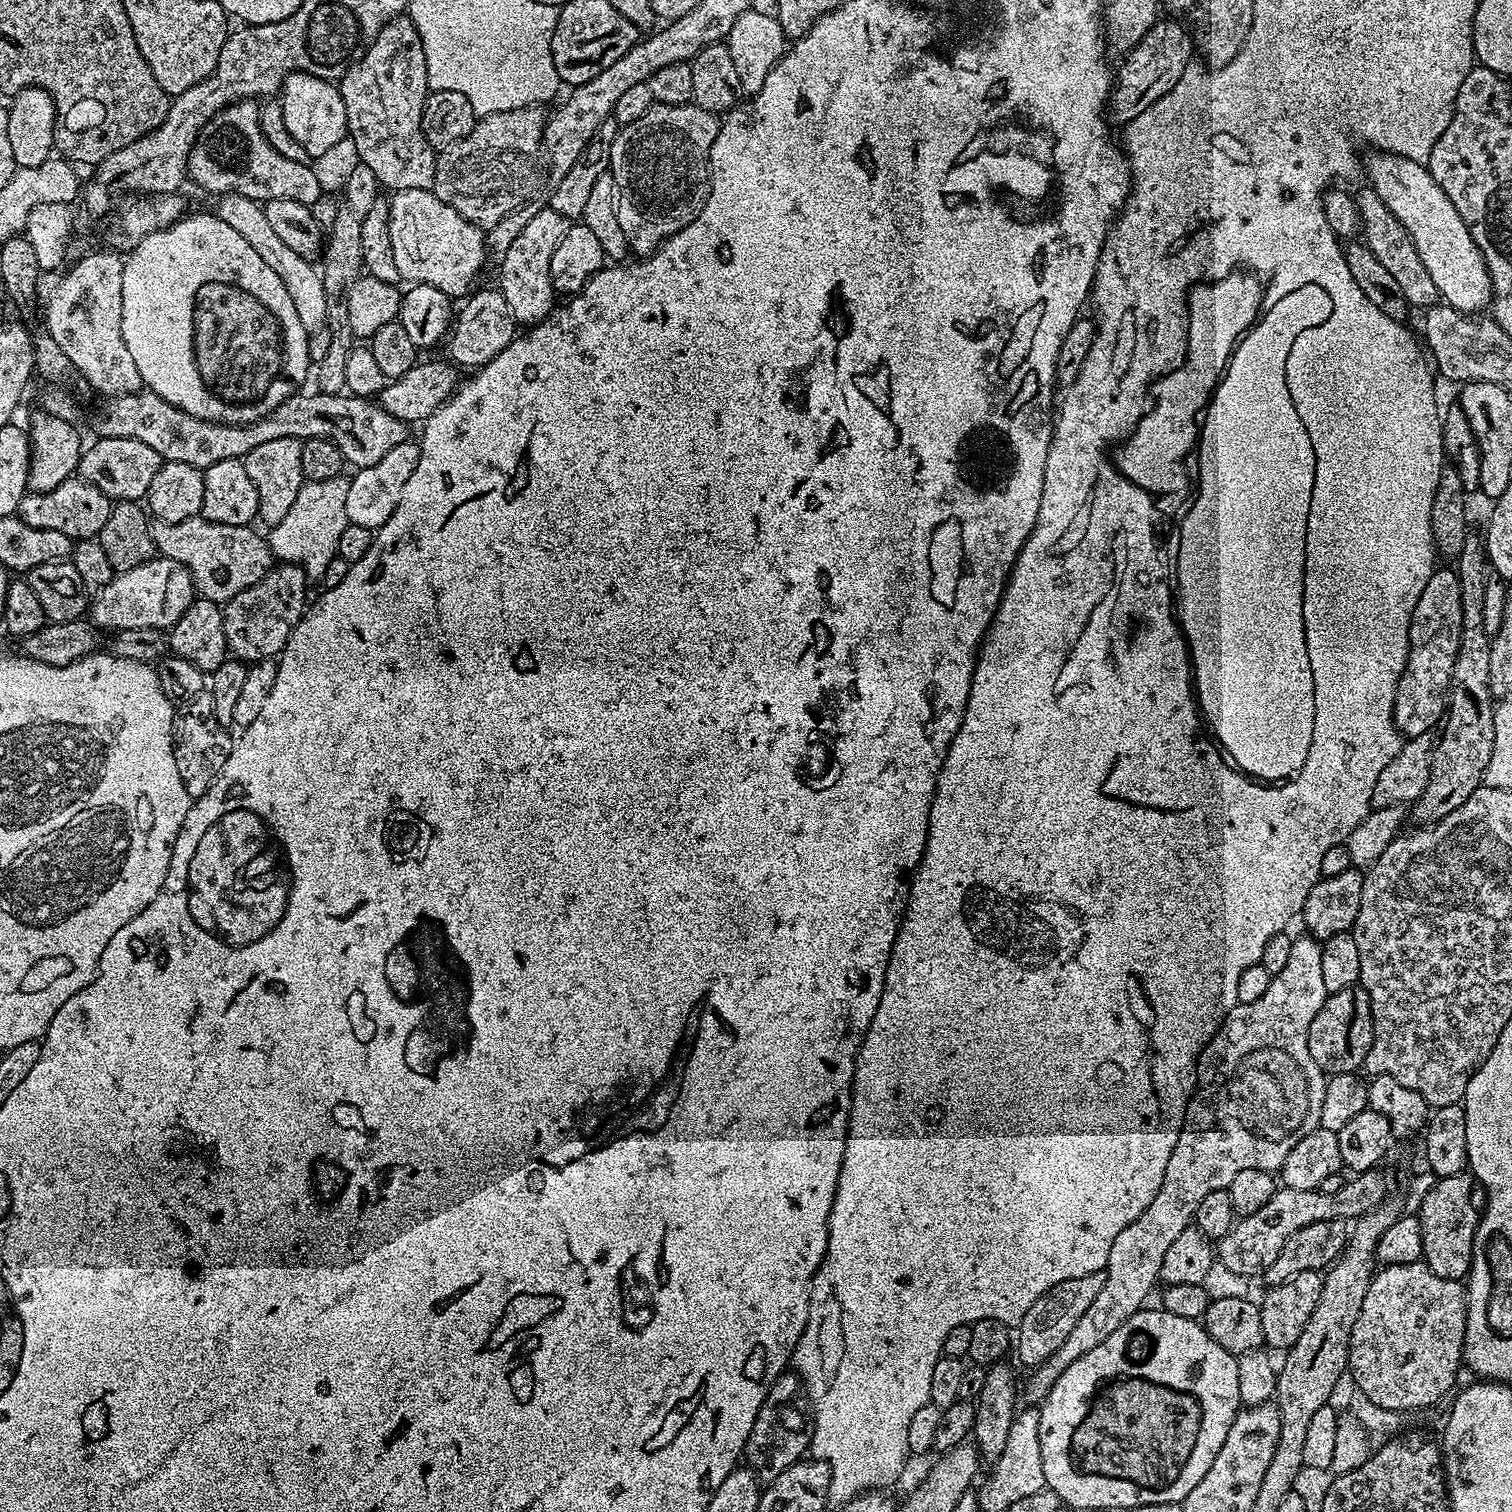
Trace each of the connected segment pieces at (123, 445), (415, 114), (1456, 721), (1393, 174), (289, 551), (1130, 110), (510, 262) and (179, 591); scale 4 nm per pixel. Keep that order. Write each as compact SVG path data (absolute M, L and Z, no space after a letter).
M100 436L92 445L89 443L83 449L78 476L87 484L98 486L98 490L102 490L102 494L106 494L113 502L140 502L147 497L150 482L154 482L154 474L158 474L161 463L162 457L158 450L146 446L146 442L138 442L134 438Z
M395 16L389 24L382 26L382 30L378 30L378 38L374 38L366 54L362 54L362 58L353 62L350 70L346 70L338 87L346 106L346 136L356 145L360 163L374 170L374 178L378 178L381 189L389 193L431 189L438 152L430 146L430 142L426 142L426 134L422 130L422 110L430 89L426 78L426 50L422 50L422 38L411 16Z
M1469 534L1466 539L1464 539L1464 545L1460 551L1459 556L1455 557L1454 560L1454 571L1458 582L1462 586L1462 638L1460 639L1460 645L1458 646L1458 654L1456 655L1456 661L1454 662L1454 670L1452 671L1452 686L1448 689L1448 707L1446 709L1446 719L1443 721L1442 729L1444 728L1444 733L1441 734L1440 740L1435 741L1432 750L1432 765L1430 766L1430 782L1426 782L1426 790L1422 790L1422 794L1416 800L1415 804L1411 805L1410 816L1412 816L1417 821L1417 825L1431 825L1438 823L1442 818L1445 818L1448 814L1454 812L1461 806L1476 790L1483 785L1484 775L1486 774L1486 766L1490 763L1490 750L1494 750L1494 697L1492 691L1490 690L1490 646L1492 645L1490 637L1486 634L1486 626L1482 626L1482 602L1486 599L1486 586L1490 579L1490 567L1488 562L1488 556L1485 552L1485 541L1481 539L1476 534Z
M1372 150L1367 153L1368 180L1371 191L1386 202L1390 214L1410 234L1422 266L1430 273L1434 286L1438 286L1440 300L1454 310L1469 314L1480 314L1492 303L1492 283L1486 270L1484 255L1478 250L1462 214L1454 210L1454 202L1446 198L1442 186L1434 182L1427 167L1416 160L1407 160L1392 152Z
M341 474L325 480L309 480L298 490L298 498L294 498L294 506L290 506L290 514L282 518L282 522L271 525L266 539L272 547L273 557L277 561L298 564L304 570L309 581L323 581L326 566L336 557L338 538L342 538L342 530L346 530L346 490L349 477Z
M1164 19L1145 34L1138 46L1128 51L1123 57L1124 65L1121 66L1120 72L1118 68L1115 73L1115 87L1106 105L1107 115L1113 125L1128 124L1134 118L1138 118L1138 114L1142 114L1146 106L1158 102L1158 98L1162 98L1162 94L1166 94L1166 90L1170 90L1174 82L1178 82L1182 70L1186 70L1186 66L1193 59L1194 45L1187 27L1175 19Z
M550 206L541 207L526 222L526 230L510 242L510 250L506 250L500 257L500 284L498 291L502 298L506 298L506 306L510 306L510 314L516 319L517 325L531 326L539 324L547 318L557 303L558 294L550 282L550 258L554 254L558 242L566 238L566 230L570 221L562 214L558 214Z
M168 556L147 560L134 570L113 575L112 581L95 593L90 604L90 620L97 629L112 628L121 632L127 628L171 629L186 614L194 599L192 575L182 562L174 562Z

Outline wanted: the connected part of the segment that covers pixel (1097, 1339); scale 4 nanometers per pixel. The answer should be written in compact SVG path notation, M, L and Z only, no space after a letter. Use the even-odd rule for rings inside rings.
M1311 934L1303 935L1293 939L1286 970L1280 970L1272 977L1270 986L1266 986L1266 994L1254 1002L1237 1002L1220 1029L1200 1051L1200 1060L1196 1063L1196 1091L1188 1101L1178 1146L1174 1146L1174 1154L1170 1154L1170 1163L1166 1165L1166 1178L1162 1178L1162 1186L1158 1194L1154 1194L1150 1206L1146 1206L1139 1218L1130 1222L1130 1226L1126 1226L1126 1230L1114 1238L1108 1267L1104 1272L1104 1285L1098 1298L1094 1298L1086 1314L1082 1314L1082 1319L1074 1325L1074 1330L1070 1330L1066 1342L1054 1350L1052 1357L1031 1369L1032 1377L1025 1382L1024 1388L1022 1384L1025 1405L1036 1406L1043 1402L1054 1382L1058 1382L1068 1367L1078 1362L1082 1354L1090 1354L1094 1346L1102 1346L1102 1342L1106 1342L1106 1338L1110 1338L1110 1334L1114 1334L1114 1330L1118 1330L1126 1318L1149 1303L1148 1295L1160 1280L1162 1258L1166 1258L1166 1250L1170 1250L1174 1238L1178 1238L1178 1234L1182 1234L1182 1230L1193 1223L1198 1205L1202 1203L1202 1198L1206 1198L1206 1194L1228 1188L1235 1176L1242 1174L1242 1170L1279 1173L1286 1162L1286 1154L1290 1154L1290 1150L1294 1150L1294 1146L1298 1146L1306 1134L1320 1127L1326 1073L1318 1066L1318 1062L1314 1062L1314 1058L1310 1058L1308 1031L1310 1022L1314 1022L1314 1014L1322 1010L1330 994L1322 978L1322 943Z

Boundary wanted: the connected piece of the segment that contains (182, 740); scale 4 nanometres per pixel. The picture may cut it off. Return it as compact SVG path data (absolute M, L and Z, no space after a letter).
M193 702L183 709L184 712L175 717L174 720L174 762L178 766L178 774L182 778L182 786L186 786L186 794L193 798L206 794L206 790L218 778L222 766L226 766L226 758L230 758L234 736L228 733L229 729L218 722L218 718L212 713L207 703Z

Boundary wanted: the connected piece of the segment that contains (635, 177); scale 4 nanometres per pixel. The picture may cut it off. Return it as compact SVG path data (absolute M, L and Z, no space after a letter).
M653 103L650 110L646 110L646 114L642 114L642 118L638 118L634 122L623 125L613 135L612 143L608 146L606 159L611 171L614 182L618 182L618 223L622 225L622 234L626 234L628 239L628 247L637 257L643 258L651 256L665 240L670 239L678 230L682 230L686 226L690 226L690 222L694 222L694 218L698 218L698 214L702 214L702 206L706 206L706 198L710 187L710 146L714 142L714 138L720 132L720 120L717 113L710 110L702 110L694 103L686 104L657 104Z

